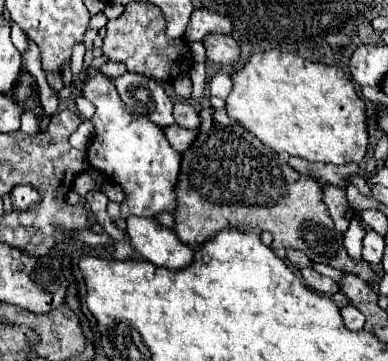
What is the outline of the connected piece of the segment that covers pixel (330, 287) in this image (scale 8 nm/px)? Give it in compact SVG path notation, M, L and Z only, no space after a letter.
M311 266L303 268L303 270L301 270L301 276L303 276L305 284L307 284L309 288L313 288L315 292L329 294L329 296L339 292L339 286L337 286L337 282L333 282L331 278L325 278L325 276L321 276L321 274L317 274L317 272L315 272Z

